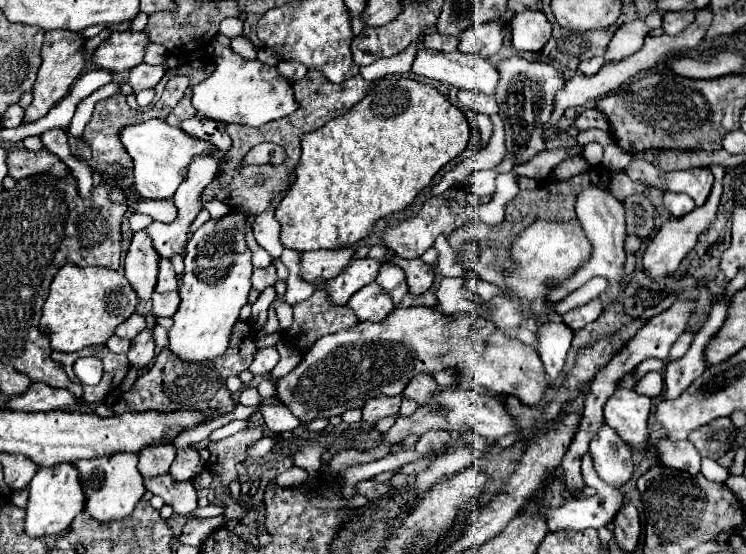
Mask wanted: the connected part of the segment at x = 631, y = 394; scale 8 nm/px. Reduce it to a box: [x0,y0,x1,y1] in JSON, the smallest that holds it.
[605,388,651,452]

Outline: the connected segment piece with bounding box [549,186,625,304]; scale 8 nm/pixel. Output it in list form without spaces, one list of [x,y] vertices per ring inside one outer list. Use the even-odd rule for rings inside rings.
[[[589,186],[585,188],[579,196],[577,196],[577,218],[581,222],[581,228],[587,236],[587,240],[593,244],[593,256],[589,258],[589,264],[585,264],[585,268],[579,268],[576,274],[552,289],[549,299],[552,303],[563,300],[571,292],[583,286],[586,281],[590,280],[590,275],[603,276],[609,280],[607,286],[607,302],[619,302],[623,300],[623,262],[625,262],[625,250],[623,250],[623,242],[625,242],[625,210],[621,206],[621,202],[617,198],[613,198],[609,192]]]

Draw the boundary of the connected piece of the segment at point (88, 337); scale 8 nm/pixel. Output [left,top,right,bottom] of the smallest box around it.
[41,264,139,352]

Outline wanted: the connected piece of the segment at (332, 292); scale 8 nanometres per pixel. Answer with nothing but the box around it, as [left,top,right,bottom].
[323,258,381,306]

